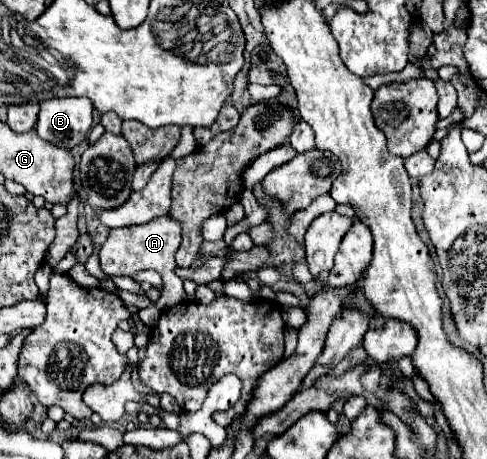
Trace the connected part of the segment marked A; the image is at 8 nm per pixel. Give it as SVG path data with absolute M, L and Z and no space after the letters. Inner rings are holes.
M170 215L152 219L150 223L142 223L138 227L120 227L120 229L110 229L106 243L100 247L100 267L106 275L114 277L114 275L132 275L144 269L154 269L160 273L162 277L163 290L158 299L156 306L164 311L182 303L182 299L186 299L186 291L182 285L182 279L176 277L174 267L174 255L178 251L178 243L180 243L180 227L178 223L174 223L174 219L170 219Z

